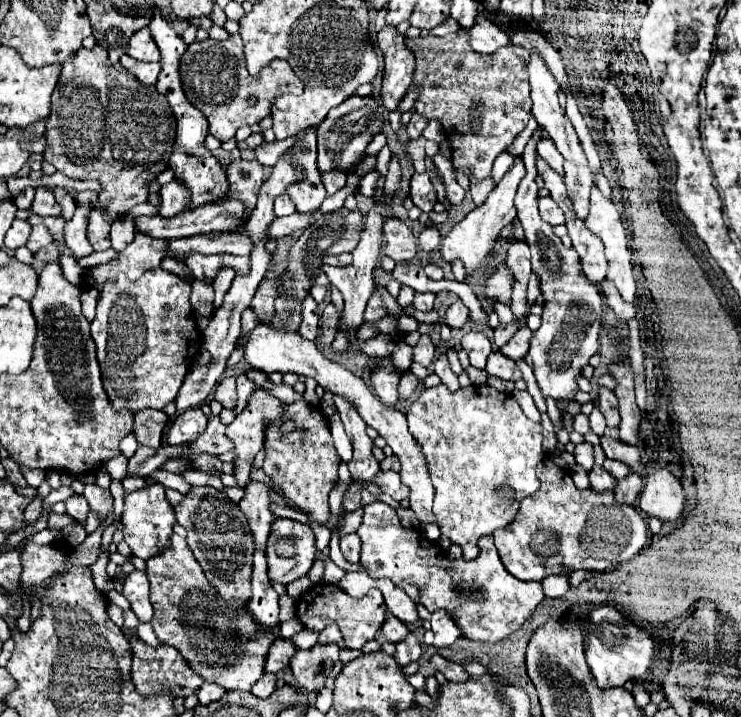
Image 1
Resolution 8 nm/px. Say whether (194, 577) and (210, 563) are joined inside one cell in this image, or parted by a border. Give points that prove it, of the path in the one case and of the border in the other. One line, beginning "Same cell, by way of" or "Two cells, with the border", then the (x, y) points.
Two cells, with the border (186, 537), (187, 545), (193, 552), (195, 559), (199, 562), (201, 569), (205, 572), (207, 579), (215, 586), (219, 597), (222, 597), (227, 602)

